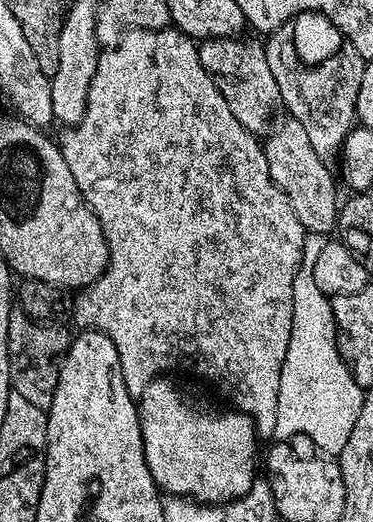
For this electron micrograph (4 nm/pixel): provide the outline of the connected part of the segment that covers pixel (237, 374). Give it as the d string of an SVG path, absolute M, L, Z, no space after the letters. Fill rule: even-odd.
M176 27L134 28L122 36L114 48L102 51L97 58L95 74L87 90L85 113L76 126L69 126L59 136L59 147L71 174L75 178L83 198L99 218L103 226L105 241L109 247L109 261L105 273L93 284L87 284L75 296L77 316L90 320L96 331L107 334L119 350L119 362L123 366L123 382L135 398L140 398L147 386L177 364L180 356L197 360L193 368L205 380L218 376L217 388L233 403L232 407L249 416L258 437L273 436L275 414L279 406L279 374L287 358L287 342L291 342L291 314L293 313L293 283L295 274L301 269L301 251L306 232L332 233L337 227L337 184L329 173L330 165L315 154L315 146L307 138L307 130L292 118L278 119L264 137L265 152L254 133L248 132L231 114L223 94L215 86L213 76L199 62L198 45Z

